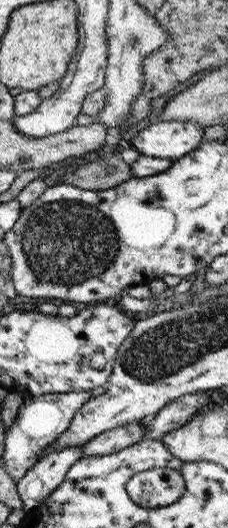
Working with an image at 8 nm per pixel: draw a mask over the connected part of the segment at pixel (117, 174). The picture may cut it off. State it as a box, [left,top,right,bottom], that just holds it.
[59,153,131,191]

